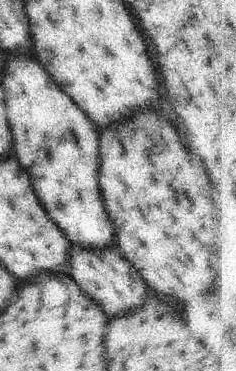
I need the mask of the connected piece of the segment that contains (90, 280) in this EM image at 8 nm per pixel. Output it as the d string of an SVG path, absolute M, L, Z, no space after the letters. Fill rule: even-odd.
M73 245L69 257L71 257L69 259L71 277L77 281L77 285L81 285L81 289L87 295L91 295L99 305L103 305L105 313L113 315L113 313L123 313L129 307L137 309L145 301L147 297L145 281L141 281L141 275L137 273L135 267L131 267L131 263L123 257L121 251L113 247L105 248L103 251L93 251Z

